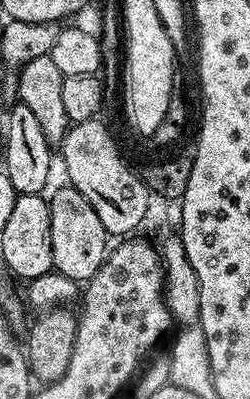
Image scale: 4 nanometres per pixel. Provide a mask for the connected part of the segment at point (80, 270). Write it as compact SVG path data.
M64 186L49 196L49 234L53 238L54 271L70 280L86 282L93 278L93 274L97 274L97 270L101 270L109 251L109 237L105 226L101 226L101 218L97 218L97 210L89 206L89 198L85 198L85 194L81 194L76 188Z

